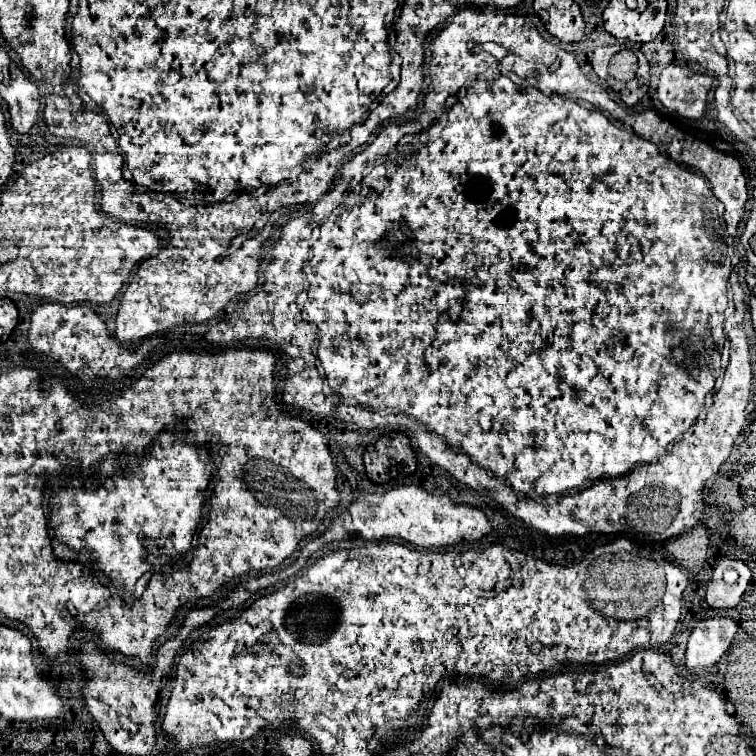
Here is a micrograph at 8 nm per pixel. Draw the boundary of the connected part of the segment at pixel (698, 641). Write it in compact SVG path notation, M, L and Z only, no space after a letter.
M714 614L702 620L690 634L686 648L686 668L706 670L712 668L722 654L730 648L738 626L726 614Z

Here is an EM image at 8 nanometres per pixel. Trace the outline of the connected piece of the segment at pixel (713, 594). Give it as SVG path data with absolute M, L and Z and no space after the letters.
M722 556L714 568L714 576L706 586L706 602L714 610L734 608L752 580L752 570L740 558Z

